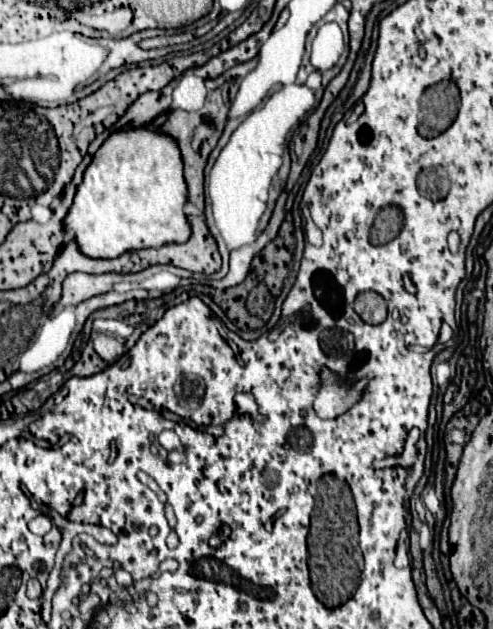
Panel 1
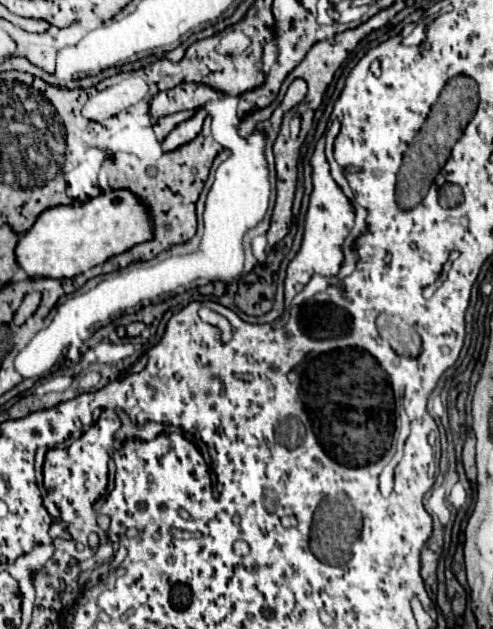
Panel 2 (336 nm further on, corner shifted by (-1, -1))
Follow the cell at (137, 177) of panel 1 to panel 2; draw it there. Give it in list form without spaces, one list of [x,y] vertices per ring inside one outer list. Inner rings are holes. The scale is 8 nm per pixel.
[[[126,189],[102,193],[82,205],[58,205],[42,217],[18,241],[18,265],[30,279],[72,279],[106,259],[152,239],[152,221],[138,197]]]

